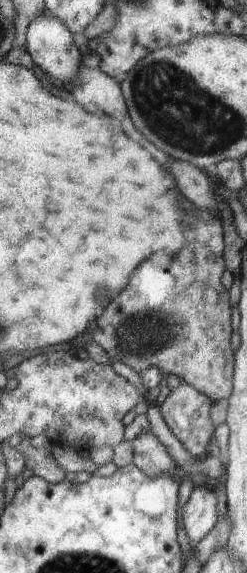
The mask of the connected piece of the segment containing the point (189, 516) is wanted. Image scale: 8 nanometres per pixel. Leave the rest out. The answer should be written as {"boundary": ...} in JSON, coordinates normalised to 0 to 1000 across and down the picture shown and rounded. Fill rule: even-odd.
{"boundary":[[[838,845],[785,850],[765,873],[741,885],[741,920],[769,948],[806,948],[879,913],[870,857]]]}

